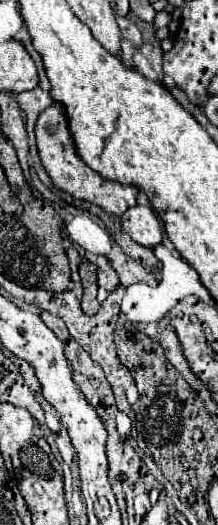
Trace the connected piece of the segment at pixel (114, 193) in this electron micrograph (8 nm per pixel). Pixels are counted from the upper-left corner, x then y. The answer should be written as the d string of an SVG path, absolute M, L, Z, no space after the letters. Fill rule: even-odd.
M54 102L52 106L48 106L38 122L36 122L36 142L38 142L38 152L40 152L40 158L42 158L42 164L46 168L46 172L50 174L52 182L72 194L74 198L78 200L86 200L86 202L92 202L100 208L104 208L108 214L114 214L114 216L122 216L128 208L136 206L136 196L138 196L138 188L136 186L126 186L126 184L120 184L120 182L114 182L114 180L106 180L102 178L98 172L94 172L76 152L76 144L72 140L72 134L70 130L66 128L68 126L68 116L64 112L64 106L60 102Z

